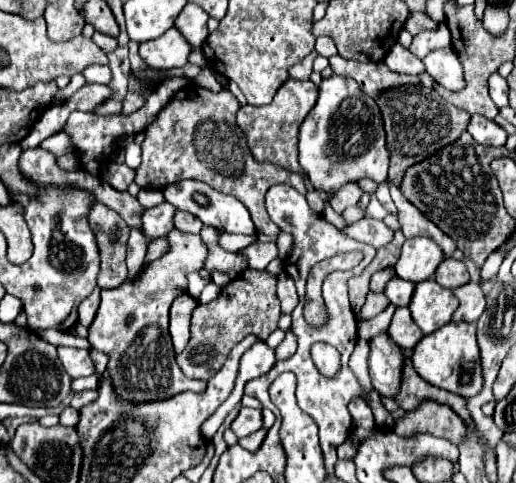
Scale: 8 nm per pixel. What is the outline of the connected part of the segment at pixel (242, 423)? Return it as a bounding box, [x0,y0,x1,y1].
[232,408,262,438]

